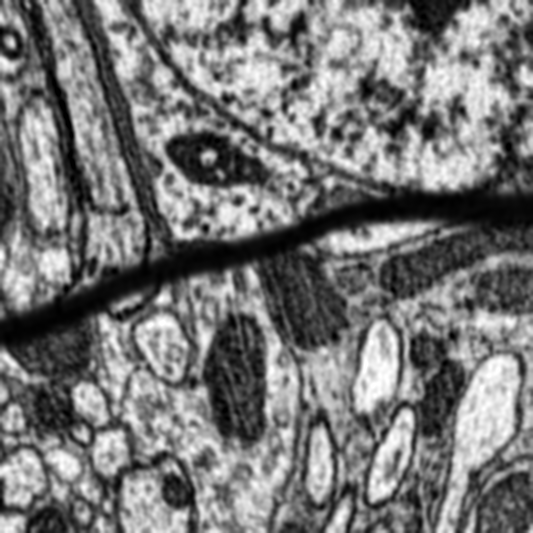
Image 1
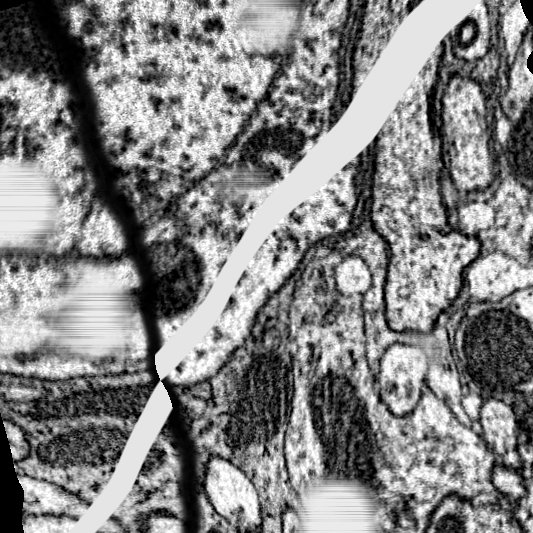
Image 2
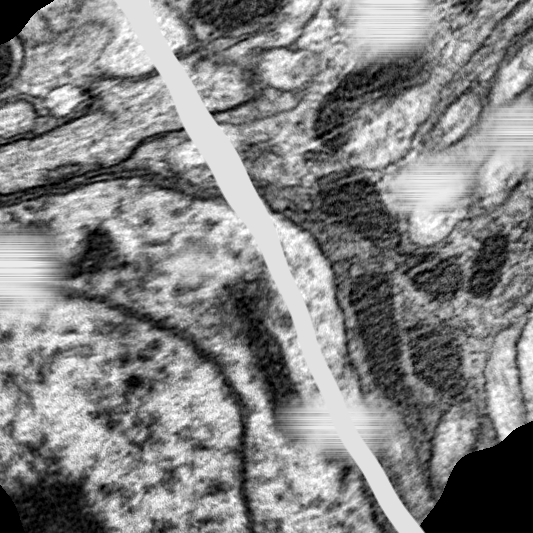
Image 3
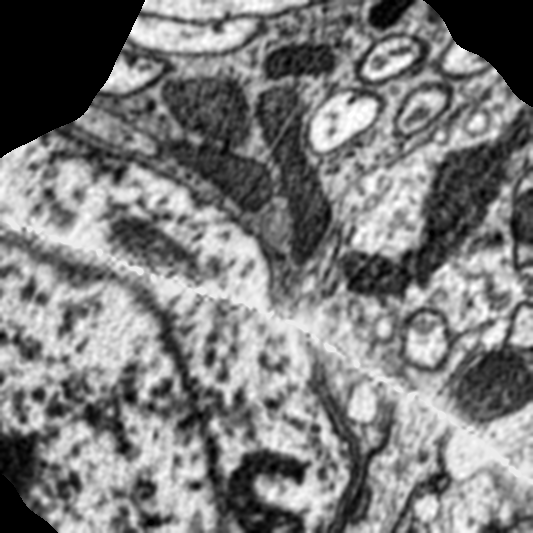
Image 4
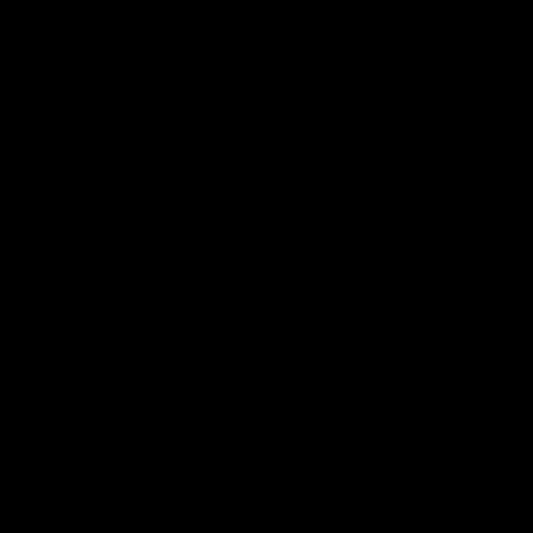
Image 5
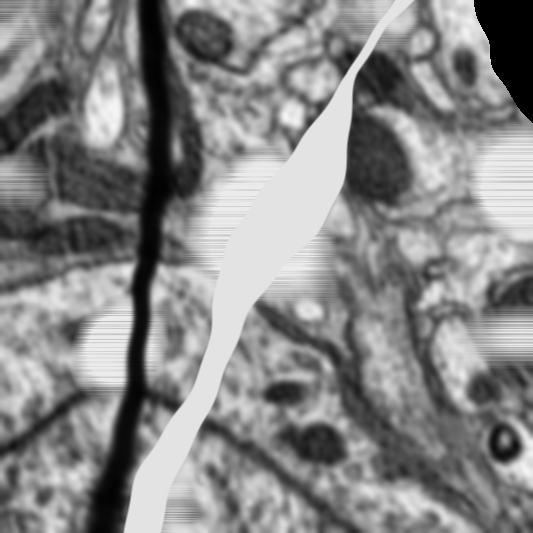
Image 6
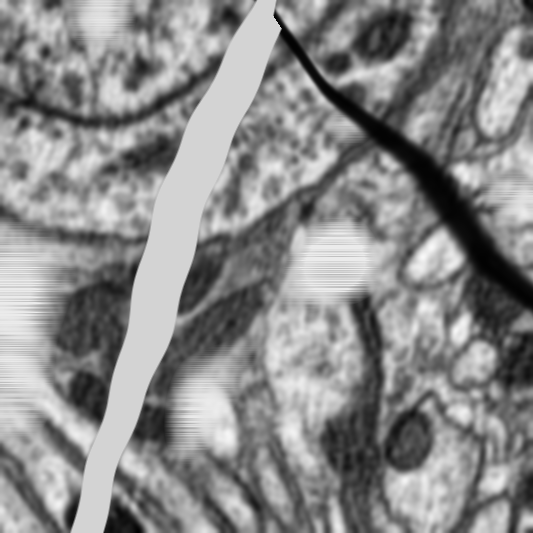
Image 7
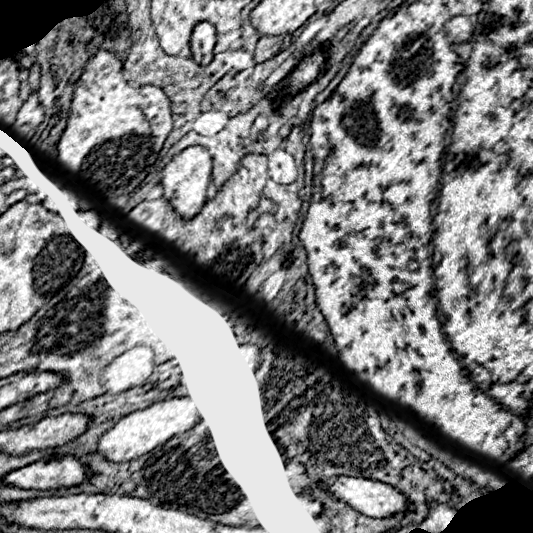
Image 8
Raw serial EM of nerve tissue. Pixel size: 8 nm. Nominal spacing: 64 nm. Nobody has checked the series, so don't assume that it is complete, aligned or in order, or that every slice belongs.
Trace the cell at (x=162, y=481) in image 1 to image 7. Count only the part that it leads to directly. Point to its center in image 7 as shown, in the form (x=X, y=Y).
(x=429, y=476)

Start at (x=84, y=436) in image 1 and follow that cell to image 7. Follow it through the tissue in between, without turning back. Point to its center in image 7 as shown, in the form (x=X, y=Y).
(x=496, y=391)

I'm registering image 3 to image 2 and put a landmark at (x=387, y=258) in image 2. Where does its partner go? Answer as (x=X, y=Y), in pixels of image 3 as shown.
(x=164, y=134)

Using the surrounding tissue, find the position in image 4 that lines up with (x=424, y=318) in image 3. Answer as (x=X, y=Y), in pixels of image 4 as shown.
(x=236, y=123)

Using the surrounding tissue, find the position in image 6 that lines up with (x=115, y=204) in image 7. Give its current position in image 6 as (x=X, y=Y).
(x=70, y=302)

